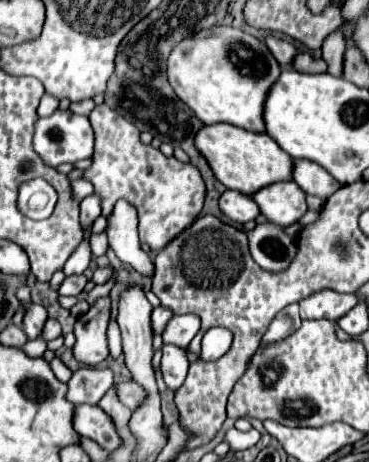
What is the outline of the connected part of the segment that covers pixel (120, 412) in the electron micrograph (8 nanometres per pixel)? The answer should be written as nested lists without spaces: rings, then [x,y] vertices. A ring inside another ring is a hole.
[[[110,389],[98,403],[98,407],[112,419],[112,423],[116,425],[116,429],[128,425],[130,421],[130,411],[118,401],[118,397],[114,397],[114,389]]]

